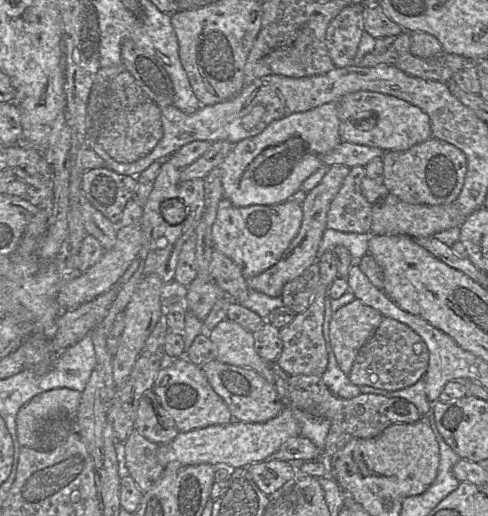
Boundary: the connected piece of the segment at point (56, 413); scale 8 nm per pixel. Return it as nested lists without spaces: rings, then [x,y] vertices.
[[[57,388],[33,397],[17,413],[16,429],[20,446],[40,449],[40,430],[51,419],[74,417],[81,403],[82,393]]]

